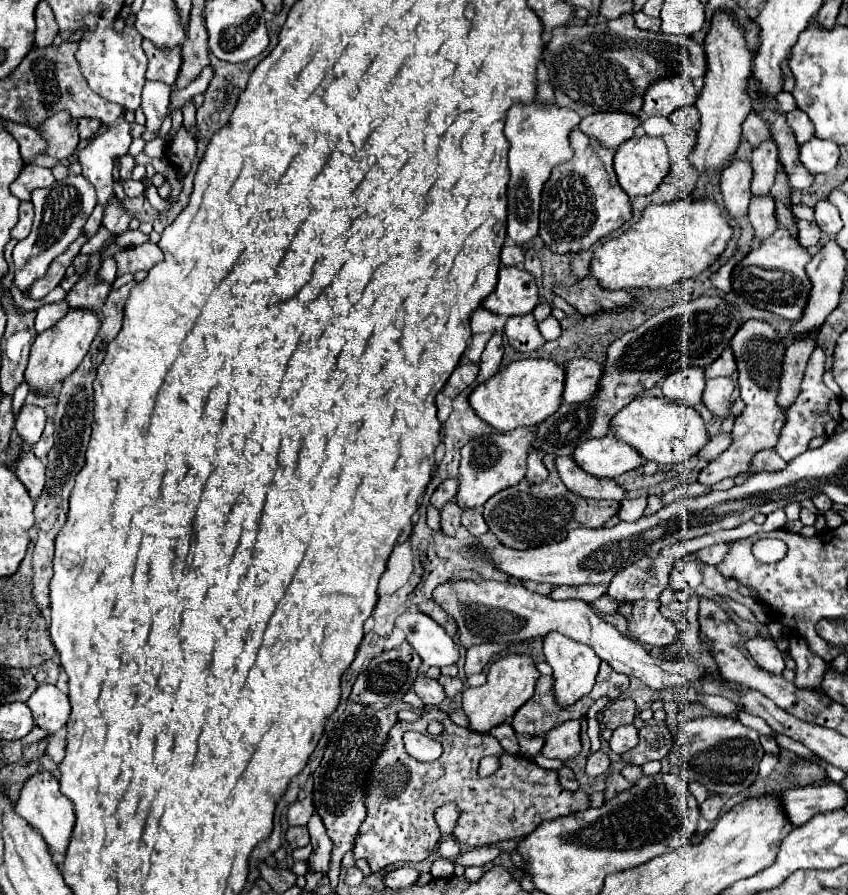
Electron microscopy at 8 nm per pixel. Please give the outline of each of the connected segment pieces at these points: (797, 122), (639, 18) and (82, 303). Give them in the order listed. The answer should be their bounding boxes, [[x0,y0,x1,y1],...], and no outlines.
[[785,108,813,146],[635,10,661,32],[65,252,111,314]]

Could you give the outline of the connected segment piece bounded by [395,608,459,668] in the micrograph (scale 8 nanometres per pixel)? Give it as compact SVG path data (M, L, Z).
M409 608L403 612L397 622L407 636L407 642L417 650L425 666L449 666L459 660L459 650L453 638L429 616L419 612L417 608Z

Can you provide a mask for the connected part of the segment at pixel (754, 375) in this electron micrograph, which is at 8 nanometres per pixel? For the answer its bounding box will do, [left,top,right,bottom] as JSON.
[699,318,787,486]

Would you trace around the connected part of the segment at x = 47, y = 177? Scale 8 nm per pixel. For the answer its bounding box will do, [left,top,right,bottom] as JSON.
[11,166,55,200]

